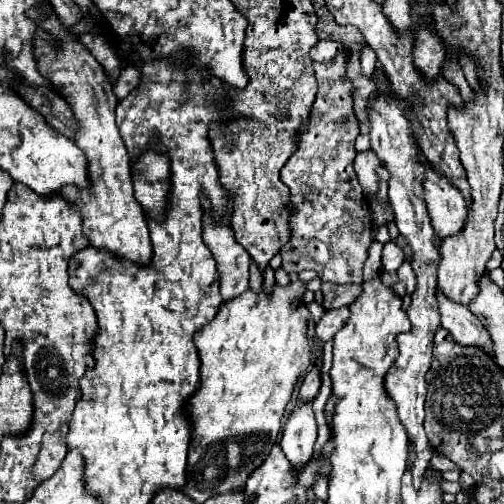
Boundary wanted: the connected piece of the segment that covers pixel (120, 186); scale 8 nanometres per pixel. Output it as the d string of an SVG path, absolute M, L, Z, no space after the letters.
M53 8L47 10L49 18L43 22L43 28L49 30L55 40L61 42L61 50L51 50L53 46L43 40L35 40L35 56L39 60L39 72L55 86L59 94L69 100L77 120L81 122L81 132L75 142L85 152L89 160L89 178L91 188L79 190L75 186L65 186L61 196L69 202L71 208L79 208L83 216L83 234L89 238L91 246L99 250L107 250L119 258L125 258L139 266L149 266L153 258L153 248L149 240L149 226L143 214L141 204L133 196L131 182L131 160L123 138L119 136L119 128L115 124L115 106L117 96L113 94L113 84L109 82L103 66L75 40L67 34L53 14Z

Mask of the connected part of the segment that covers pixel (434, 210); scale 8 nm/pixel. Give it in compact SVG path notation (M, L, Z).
M427 166L425 174L425 202L431 216L431 226L435 234L443 240L447 236L459 234L467 222L467 210L461 192L449 184L449 180Z

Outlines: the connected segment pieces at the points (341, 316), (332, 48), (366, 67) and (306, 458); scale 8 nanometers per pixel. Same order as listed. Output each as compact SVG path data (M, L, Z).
M349 306L335 308L335 310L325 310L323 318L317 322L317 336L323 342L331 340L343 328L347 318L349 318Z
M319 40L313 48L311 48L311 58L313 62L333 62L333 58L337 58L337 54L341 54L345 48L341 42L327 42L327 40Z
M365 48L361 52L361 72L365 78L369 78L373 74L373 70L377 68L377 58L375 58L375 52L371 48Z
M311 404L295 406L281 438L281 450L287 456L293 472L303 470L303 466L311 462L315 440L317 440L317 424Z

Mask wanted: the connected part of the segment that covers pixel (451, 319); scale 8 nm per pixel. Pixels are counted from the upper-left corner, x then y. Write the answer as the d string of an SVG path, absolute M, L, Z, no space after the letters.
M441 292L437 294L437 302L441 312L441 326L451 332L453 340L461 346L483 348L483 352L491 354L495 360L495 354L491 350L491 334L487 334L487 328L479 322L479 318L475 318L467 306L451 302Z

